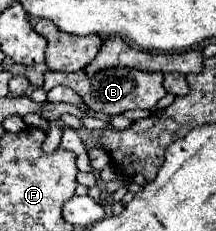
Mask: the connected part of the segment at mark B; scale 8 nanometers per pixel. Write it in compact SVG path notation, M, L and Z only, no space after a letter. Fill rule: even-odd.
M109 69L103 73L97 73L95 77L87 77L83 71L79 73L59 73L59 71L45 71L45 89L53 89L55 85L65 85L77 91L85 107L97 113L105 115L119 115L129 109L153 109L161 97L165 97L163 89L163 75L161 73L143 73L143 71L133 71L133 69Z

